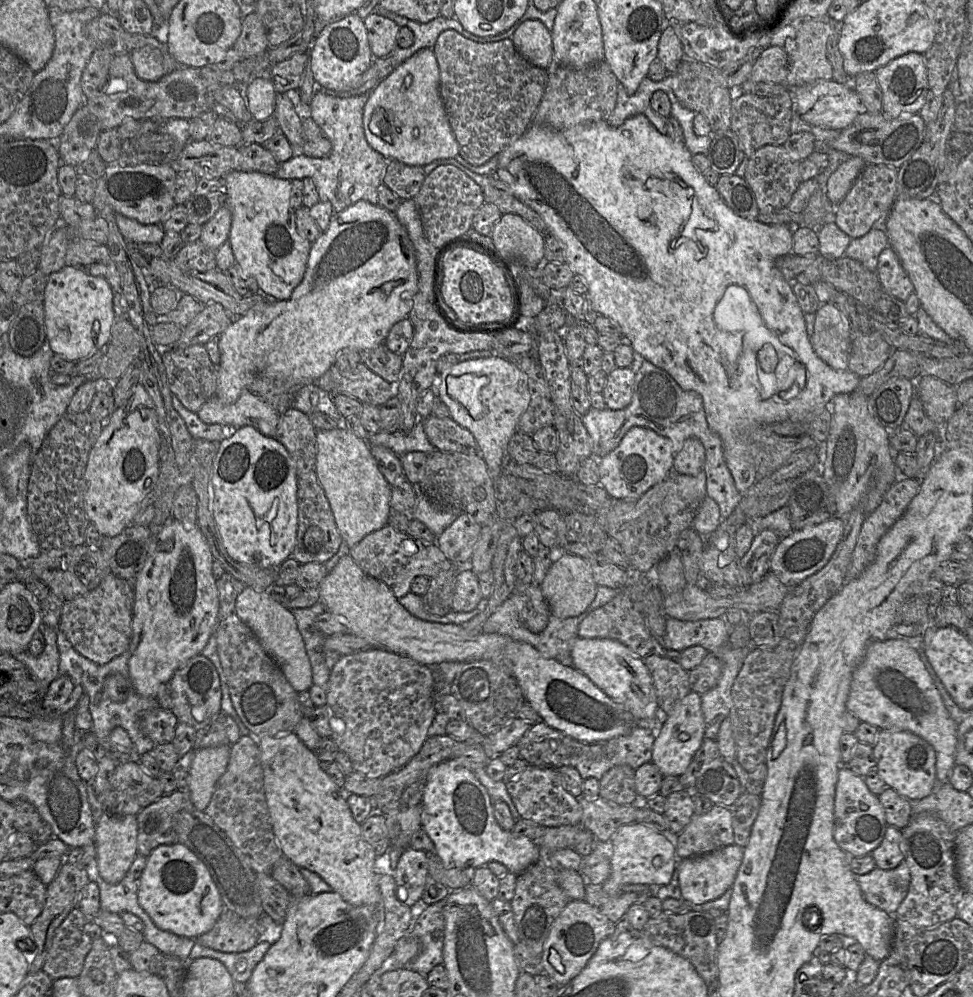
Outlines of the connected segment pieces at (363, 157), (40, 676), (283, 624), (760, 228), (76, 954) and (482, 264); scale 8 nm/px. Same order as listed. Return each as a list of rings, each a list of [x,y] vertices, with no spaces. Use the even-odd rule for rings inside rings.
[[[319,88],[315,92],[313,99],[311,101],[311,104],[310,104],[310,116],[315,121],[315,123],[321,128],[324,136],[330,140],[330,142],[332,144],[332,150],[331,150],[330,154],[325,158],[314,158],[314,157],[306,156],[304,154],[295,154],[289,160],[285,161],[279,165],[279,168],[275,172],[274,176],[277,178],[280,178],[280,179],[285,179],[285,180],[289,180],[289,181],[294,180],[294,179],[302,180],[306,177],[310,177],[314,181],[314,184],[316,186],[317,192],[319,194],[319,200],[330,202],[333,206],[333,213],[341,212],[342,210],[344,210],[348,206],[356,203],[359,200],[365,200],[365,201],[370,202],[371,204],[378,204],[378,187],[383,182],[384,171],[387,167],[388,162],[390,160],[395,160],[395,159],[388,159],[388,158],[384,157],[382,154],[380,154],[377,151],[375,151],[374,149],[372,149],[369,146],[369,144],[365,138],[364,127],[363,127],[363,110],[364,110],[364,106],[368,100],[368,97],[369,97],[369,93],[365,93],[365,94],[362,94],[359,96],[350,96],[350,97],[335,96],[335,95],[326,93],[324,90]]]
[[[41,624],[39,630],[45,642],[44,650],[40,655],[33,656],[26,650],[12,656],[27,667],[30,678],[37,682],[40,688],[40,701],[50,684],[59,676],[59,651],[56,630],[44,624]]]
[[[246,586],[236,598],[234,613],[252,630],[266,652],[278,663],[294,690],[297,693],[309,690],[313,685],[311,665],[291,610],[273,600],[268,592]]]
[[[643,114],[634,115],[628,119],[626,119],[624,121],[624,123],[619,127],[613,127],[606,121],[577,125],[577,126],[574,126],[572,128],[562,130],[562,131],[552,130],[552,129],[545,127],[545,126],[530,125],[529,128],[526,130],[526,132],[521,137],[519,137],[518,139],[513,141],[510,145],[508,145],[504,150],[502,150],[499,153],[498,168],[496,170],[495,176],[499,180],[505,182],[510,187],[513,194],[520,201],[522,201],[524,204],[529,206],[532,210],[534,210],[543,219],[543,221],[547,227],[548,235],[552,235],[552,236],[556,237],[559,241],[561,241],[564,244],[565,256],[566,256],[565,263],[570,267],[570,269],[573,271],[574,274],[580,275],[585,279],[585,281],[587,283],[587,294],[589,296],[589,299],[592,302],[594,310],[597,313],[599,313],[600,315],[607,316],[608,318],[610,318],[614,322],[616,322],[619,325],[619,327],[621,328],[621,331],[623,333],[624,338],[627,339],[627,341],[632,345],[634,350],[636,352],[638,352],[639,354],[641,354],[644,357],[644,359],[650,361],[655,366],[666,371],[677,382],[677,384],[683,390],[695,391],[701,395],[701,397],[703,399],[703,406],[704,406],[705,413],[706,413],[706,420],[708,422],[710,429],[713,432],[715,432],[720,437],[720,439],[722,441],[724,459],[725,459],[726,465],[732,474],[735,487],[741,495],[745,495],[752,488],[754,483],[757,481],[756,469],[755,469],[751,454],[749,453],[749,450],[748,450],[748,436],[749,436],[751,430],[753,430],[755,427],[760,426],[760,425],[782,422],[782,421],[789,420],[790,418],[803,418],[806,415],[810,414],[811,412],[814,412],[816,410],[822,410],[823,408],[825,408],[826,405],[832,404],[832,399],[835,395],[843,394],[843,393],[851,393],[851,392],[855,391],[855,389],[857,388],[857,386],[860,382],[860,377],[857,374],[849,371],[848,369],[836,370],[833,367],[827,365],[825,362],[823,362],[816,355],[816,353],[814,352],[814,350],[812,348],[810,338],[809,338],[807,331],[806,331],[804,313],[802,312],[802,310],[797,302],[796,296],[794,295],[794,293],[792,291],[791,283],[789,283],[789,281],[783,276],[783,274],[780,272],[780,270],[775,265],[775,261],[778,257],[792,253],[793,228],[795,226],[790,226],[787,224],[765,224],[765,223],[758,221],[757,219],[750,220],[750,219],[746,219],[746,218],[738,216],[725,203],[725,201],[723,200],[723,198],[721,197],[719,192],[717,191],[716,186],[710,185],[708,183],[708,181],[705,179],[704,175],[693,164],[692,154],[686,148],[685,143],[684,142],[677,142],[677,141],[673,140],[672,138],[670,138],[668,135],[662,135],[645,115],[643,115]],[[653,177],[661,179],[661,180],[666,179],[666,180],[675,181],[675,182],[679,183],[684,188],[687,188],[689,186],[693,190],[693,196],[690,198],[688,198],[687,196],[686,196],[686,198],[679,198],[677,195],[669,196],[661,191],[653,191],[652,189],[646,189],[646,185],[645,185],[646,181],[649,178],[653,178]],[[730,285],[740,285],[740,286],[744,287],[748,291],[753,302],[756,304],[756,306],[759,310],[759,313],[762,317],[762,319],[754,320],[753,326],[745,327],[745,328],[748,328],[748,332],[744,332],[744,333],[743,332],[737,332],[737,333],[724,332],[724,331],[720,330],[714,322],[714,318],[713,318],[714,309],[715,309],[717,303],[721,300],[727,287]],[[765,344],[771,344],[774,347],[776,354],[777,354],[777,357],[778,357],[777,366],[776,366],[774,372],[771,372],[771,373],[764,372],[760,366],[760,364],[757,361],[758,351]],[[796,362],[799,363],[800,365],[802,365],[804,370],[805,370],[805,385],[804,385],[803,389],[800,391],[800,393],[795,398],[793,398],[791,400],[783,400],[782,398],[779,397],[778,392],[786,391],[797,380],[798,368],[796,367]]]
[[[75,907],[56,929],[43,971],[53,980],[80,975],[85,958],[94,942],[104,931],[95,922],[95,916]]]
[[[458,247],[445,257],[442,295],[447,306],[467,323],[504,323],[512,316],[512,298],[502,271],[472,249]]]

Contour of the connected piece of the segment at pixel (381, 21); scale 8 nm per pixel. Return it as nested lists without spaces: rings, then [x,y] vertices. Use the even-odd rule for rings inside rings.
[[[371,13],[364,20],[368,42],[374,58],[386,57],[397,46],[400,26],[379,13]]]

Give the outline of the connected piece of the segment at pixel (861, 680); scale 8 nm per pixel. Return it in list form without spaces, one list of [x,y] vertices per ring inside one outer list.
[[[906,639],[872,641],[852,675],[846,708],[861,722],[870,723],[880,730],[903,730],[912,732],[930,743],[936,752],[936,779],[948,783],[955,763],[957,725],[951,718],[934,681],[921,660],[919,651]]]

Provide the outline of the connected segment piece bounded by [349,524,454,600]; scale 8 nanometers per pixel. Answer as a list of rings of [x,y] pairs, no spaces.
[[[389,524],[364,537],[350,549],[349,556],[366,575],[386,584],[398,600],[411,592],[411,584],[416,577],[430,579],[454,567],[436,545],[436,540],[435,543],[420,541],[397,532]]]

